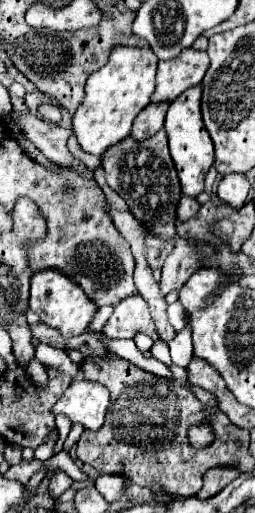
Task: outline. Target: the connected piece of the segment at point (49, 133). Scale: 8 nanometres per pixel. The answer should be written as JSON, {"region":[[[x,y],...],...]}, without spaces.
{"region":[[[20,116],[18,118],[22,132],[26,132],[28,140],[54,164],[74,164],[76,168],[82,168],[82,162],[76,160],[68,148],[66,148],[66,138],[72,134],[72,130],[44,122],[36,116]]]}

